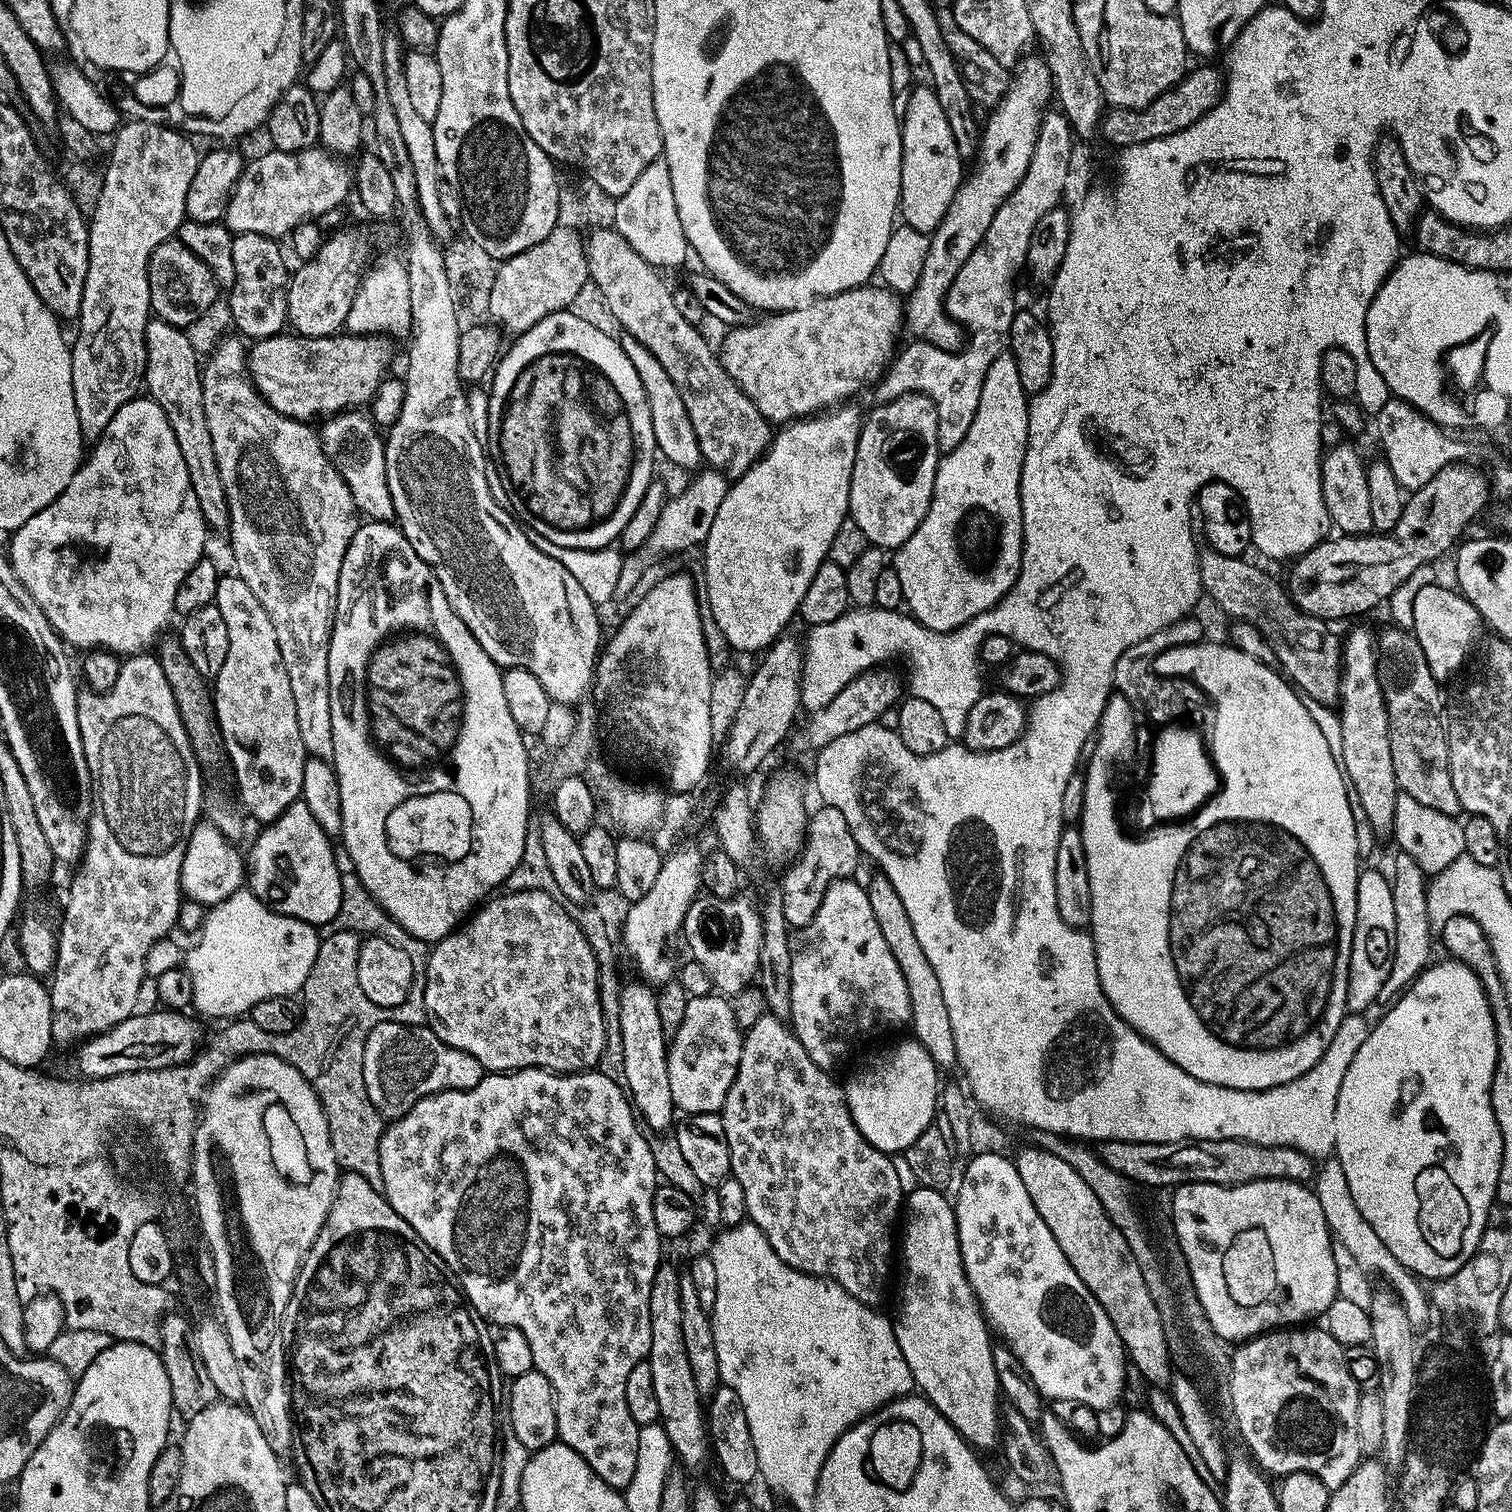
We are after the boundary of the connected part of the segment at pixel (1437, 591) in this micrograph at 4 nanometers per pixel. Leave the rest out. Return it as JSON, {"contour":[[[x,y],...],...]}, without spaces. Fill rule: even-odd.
{"contour":[[[1433,582],[1422,586],[1414,597],[1414,626],[1411,631],[1418,646],[1422,646],[1430,674],[1434,674],[1436,680],[1447,681],[1447,676],[1454,675],[1463,666],[1472,643],[1480,636],[1480,628],[1482,621],[1478,610],[1455,587],[1443,588],[1440,582]]]}

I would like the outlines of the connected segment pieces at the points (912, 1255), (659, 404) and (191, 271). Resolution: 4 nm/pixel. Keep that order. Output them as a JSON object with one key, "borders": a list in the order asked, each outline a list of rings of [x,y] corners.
{"borders":[[[[916,1186],[914,1187],[912,1193],[907,1193],[906,1196],[906,1208],[909,1208],[908,1212],[908,1229],[904,1232],[904,1313],[901,1314],[900,1317],[895,1317],[894,1320],[894,1327],[896,1329],[896,1341],[898,1342],[898,1346],[902,1350],[902,1354],[906,1358],[906,1362],[910,1366],[910,1370],[912,1371],[912,1378],[915,1384],[915,1387],[919,1389],[921,1393],[926,1397],[928,1403],[933,1404],[937,1410],[940,1411],[943,1416],[945,1416],[952,1425],[956,1427],[957,1432],[960,1433],[961,1436],[964,1437],[965,1440],[968,1441],[969,1445],[977,1446],[976,1444],[981,1444],[982,1447],[988,1448],[991,1446],[992,1443],[996,1440],[996,1426],[998,1427],[998,1401],[996,1399],[1001,1399],[1002,1393],[1000,1391],[1000,1380],[996,1377],[996,1356],[994,1355],[994,1351],[992,1352],[992,1340],[988,1337],[988,1332],[990,1333],[990,1324],[989,1321],[986,1319],[977,1299],[976,1295],[972,1293],[972,1287],[970,1286],[970,1282],[968,1281],[968,1275],[964,1272],[964,1263],[962,1262],[962,1254],[960,1253],[960,1243],[958,1242],[958,1226],[956,1225],[956,1210],[951,1199],[948,1200],[946,1197],[943,1196],[944,1192],[941,1191],[939,1187],[923,1187],[923,1186]]],[[[625,335],[622,340],[626,358],[630,358],[630,366],[638,370],[638,382],[642,382],[642,390],[646,394],[646,402],[650,406],[650,426],[654,426],[654,442],[659,455],[664,456],[676,468],[692,468],[696,470],[701,467],[702,457],[698,438],[694,434],[694,426],[690,426],[690,414],[686,414],[686,405],[682,402],[682,394],[670,382],[670,374],[662,367],[662,362],[642,346],[630,335]]],[[[178,238],[162,242],[154,250],[148,267],[148,281],[155,319],[170,322],[175,328],[187,329],[188,325],[198,322],[218,299],[218,285],[206,262]]]]}

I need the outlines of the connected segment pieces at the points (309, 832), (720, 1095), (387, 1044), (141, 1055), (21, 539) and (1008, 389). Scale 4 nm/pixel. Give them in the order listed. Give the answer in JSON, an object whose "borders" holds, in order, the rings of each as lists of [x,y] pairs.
{"borders":[[[[301,798],[288,807],[278,819],[259,829],[256,841],[252,844],[252,860],[247,861],[246,884],[252,893],[265,906],[280,916],[289,916],[313,926],[330,923],[342,906],[341,866],[336,865],[336,852],[332,849],[333,841],[314,822],[314,814],[310,814],[310,806]]],[[[709,994],[693,996],[686,1006],[686,1014],[682,1018],[682,1026],[671,1033],[668,1046],[668,1069],[670,1070],[670,1094],[672,1103],[681,1113],[695,1114],[697,1112],[719,1113],[726,1102],[726,1094],[736,1080],[740,1070],[740,1055],[744,1038],[740,1024],[734,1018],[734,1010],[727,999]]],[[[384,1023],[375,1024],[368,1033],[364,1043],[362,1074],[370,1102],[381,1117],[399,1118],[407,1114],[421,1098],[428,1096],[428,1090],[440,1092],[440,1086],[447,1086],[449,1090],[461,1092],[478,1086],[486,1075],[486,1069],[469,1052],[462,1052],[442,1042],[427,1026]]],[[[178,1010],[160,1011],[164,1012],[148,1012],[145,1016],[133,1014],[107,1032],[83,1041],[75,1049],[76,1064],[80,1067],[81,1077],[97,1080],[127,1077],[128,1060],[137,1060],[139,1067],[145,1069],[171,1068],[173,1064],[187,1064],[193,1059],[201,1047],[201,1021],[191,1020],[190,1017],[184,1016],[188,1014]]],[[[137,398],[126,402],[126,406],[122,406],[122,410],[114,414],[114,418],[110,418],[110,426],[106,426],[106,430],[102,430],[100,439],[91,445],[80,469],[74,474],[74,478],[70,478],[66,490],[58,495],[56,501],[38,510],[34,518],[30,518],[11,533],[12,545],[6,549],[6,555],[12,561],[12,569],[18,582],[26,586],[30,598],[34,598],[34,602],[40,607],[42,614],[65,645],[73,644],[76,648],[84,648],[83,650],[104,649],[127,658],[147,653],[167,629],[164,627],[168,624],[168,615],[173,615],[174,612],[172,596],[178,590],[182,578],[186,578],[186,574],[190,574],[190,570],[205,555],[204,543],[207,542],[208,536],[210,537],[210,529],[204,523],[204,515],[198,506],[198,498],[194,494],[194,486],[190,486],[190,473],[186,471],[182,450],[178,450],[174,430],[170,430],[170,422],[162,406],[158,406],[158,402],[150,398]]],[[[1005,350],[990,362],[990,370],[986,370],[986,378],[982,382],[982,398],[978,402],[978,414],[974,414],[974,422],[970,422],[970,431],[953,452],[945,452],[941,455],[940,465],[936,467],[934,478],[934,494],[930,502],[930,510],[926,518],[910,534],[910,538],[901,547],[895,549],[894,567],[898,574],[898,582],[902,586],[904,604],[907,611],[922,625],[935,632],[952,632],[955,628],[961,628],[966,622],[970,622],[978,614],[990,610],[994,605],[999,604],[1002,597],[1009,592],[1018,578],[1018,570],[1022,562],[1022,506],[1020,505],[1020,479],[1022,478],[1022,462],[1026,454],[1026,442],[1028,441],[1028,401],[1030,397],[1022,390],[1022,382],[1018,379],[1018,365],[1014,363],[1011,352]]]]}

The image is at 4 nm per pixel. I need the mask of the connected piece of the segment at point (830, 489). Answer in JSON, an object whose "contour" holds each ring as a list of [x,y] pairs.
{"contour":[[[845,402],[831,410],[825,410],[815,416],[809,416],[802,420],[793,420],[781,427],[772,437],[768,451],[760,457],[760,460],[746,470],[746,474],[735,477],[731,481],[726,498],[722,498],[722,506],[718,506],[718,515],[714,517],[714,526],[710,526],[710,534],[703,542],[704,571],[702,577],[705,580],[706,590],[709,594],[711,609],[714,612],[714,622],[718,624],[728,647],[737,652],[756,652],[767,649],[768,645],[782,635],[784,628],[799,613],[800,603],[806,594],[810,582],[814,582],[814,574],[818,574],[818,566],[822,566],[828,560],[830,542],[834,542],[834,534],[838,534],[838,526],[842,526],[844,520],[849,519],[848,503],[850,502],[850,478],[854,470],[854,458],[858,450],[858,438],[862,427],[862,412],[855,408],[855,403]]]}

